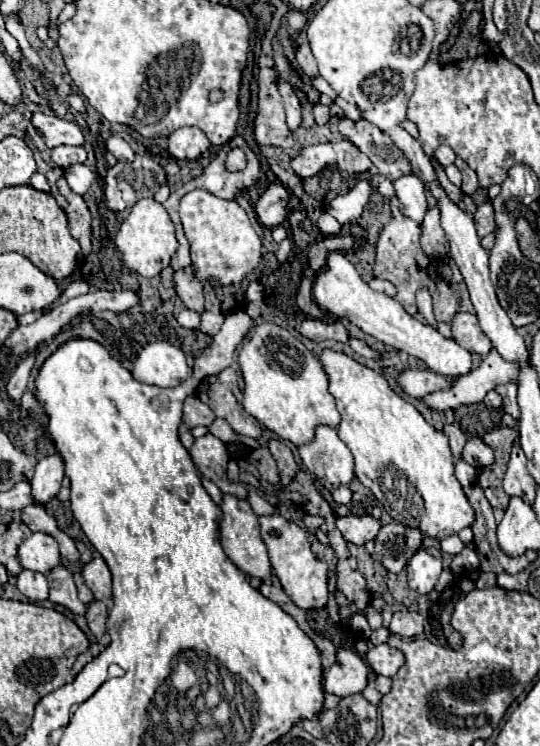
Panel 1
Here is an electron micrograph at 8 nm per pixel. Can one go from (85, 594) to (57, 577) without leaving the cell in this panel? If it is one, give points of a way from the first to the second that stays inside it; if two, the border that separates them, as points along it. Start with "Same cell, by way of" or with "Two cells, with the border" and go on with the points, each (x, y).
Two cells, with the border (73, 574), (78, 597), (80, 598), (80, 601), (82, 601), (82, 603), (85, 603), (87, 606)

